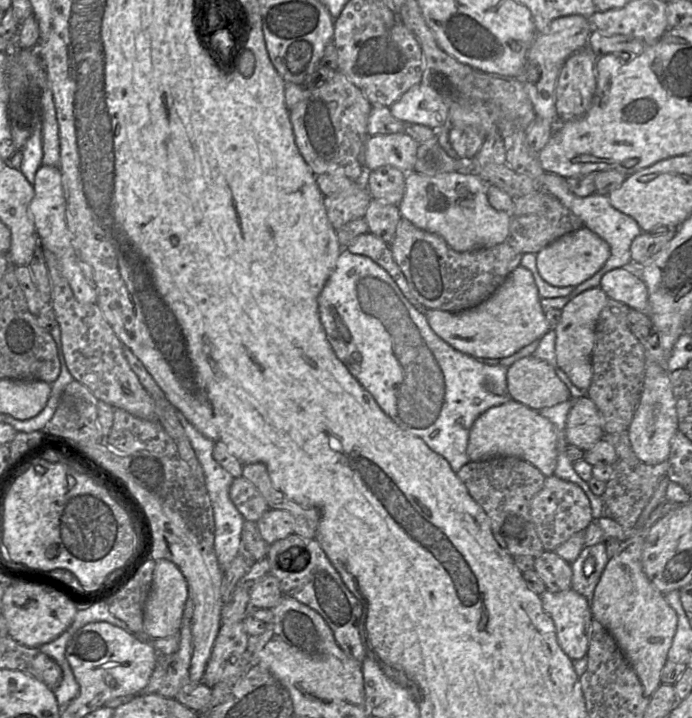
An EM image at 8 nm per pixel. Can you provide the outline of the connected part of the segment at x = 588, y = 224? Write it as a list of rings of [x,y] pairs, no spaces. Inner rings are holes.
[[[544,173],[540,177],[542,189],[555,196],[565,207],[570,209],[577,217],[579,217],[583,226],[600,236],[610,246],[610,256],[604,266],[585,282],[574,287],[569,294],[569,301],[581,294],[582,292],[599,287],[602,277],[615,268],[632,268],[631,260],[631,243],[639,234],[642,233],[638,223],[630,216],[615,209],[606,195],[591,194],[587,197],[579,197],[572,193],[569,189],[567,178],[554,173]]]

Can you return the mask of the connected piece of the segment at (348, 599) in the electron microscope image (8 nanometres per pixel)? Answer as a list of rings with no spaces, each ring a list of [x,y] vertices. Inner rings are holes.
[[[295,533],[291,534],[270,544],[267,558],[270,565],[269,573],[278,580],[282,594],[296,599],[320,614],[332,630],[339,647],[349,657],[362,663],[367,656],[361,634],[363,606],[344,584],[340,574],[331,564],[316,538],[306,539]],[[288,550],[291,552],[295,550],[294,553],[304,550],[309,554],[309,562],[304,569],[299,571],[291,570],[292,558],[286,561],[285,566],[281,566],[279,556]]]

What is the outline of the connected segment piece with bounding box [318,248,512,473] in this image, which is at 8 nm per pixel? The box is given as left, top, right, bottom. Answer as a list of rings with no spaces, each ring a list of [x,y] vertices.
[[[343,248],[340,252],[335,269],[328,278],[318,297],[318,309],[321,324],[335,355],[343,363],[351,375],[361,384],[361,386],[372,395],[384,413],[389,416],[401,429],[421,438],[432,451],[445,458],[455,473],[457,473],[465,464],[467,464],[470,461],[467,455],[468,438],[470,429],[475,420],[489,408],[500,406],[512,400],[509,394],[499,396],[486,391],[482,386],[482,382],[485,378],[491,378],[500,388],[508,389],[508,368],[499,364],[489,365],[483,363],[470,355],[454,349],[434,333],[429,326],[426,316],[424,315],[424,311],[416,308],[407,300],[391,276],[381,266],[379,266],[369,257],[352,254],[345,248]]]

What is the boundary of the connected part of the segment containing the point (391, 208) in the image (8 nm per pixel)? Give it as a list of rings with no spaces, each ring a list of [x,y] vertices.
[[[372,198],[364,219],[368,224],[369,232],[390,245],[402,217],[397,206]]]

